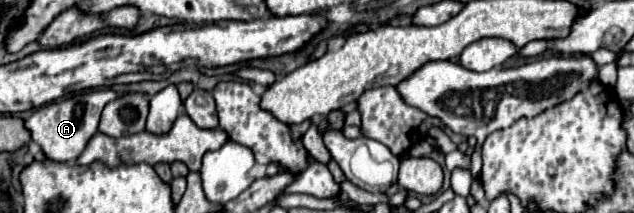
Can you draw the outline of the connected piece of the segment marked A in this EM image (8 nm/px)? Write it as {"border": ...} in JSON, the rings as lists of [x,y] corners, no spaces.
{"border":[[[94,89],[94,91],[82,91],[74,93],[68,99],[62,99],[60,103],[48,103],[32,113],[30,119],[26,119],[26,129],[32,133],[32,139],[42,147],[48,159],[52,161],[64,161],[74,163],[76,157],[84,151],[90,137],[98,131],[100,113],[106,103],[116,99],[116,93],[110,89]]]}

